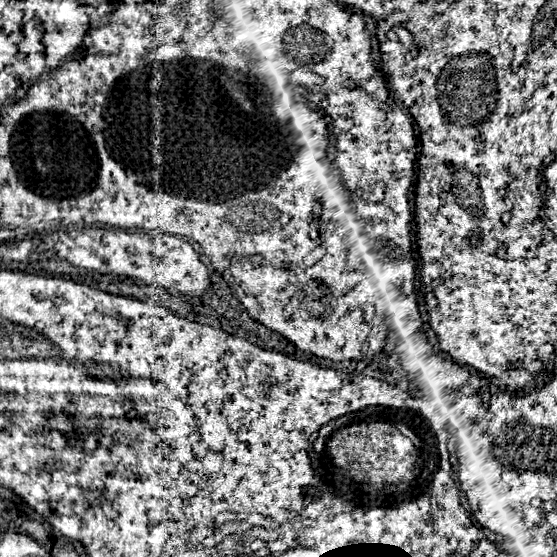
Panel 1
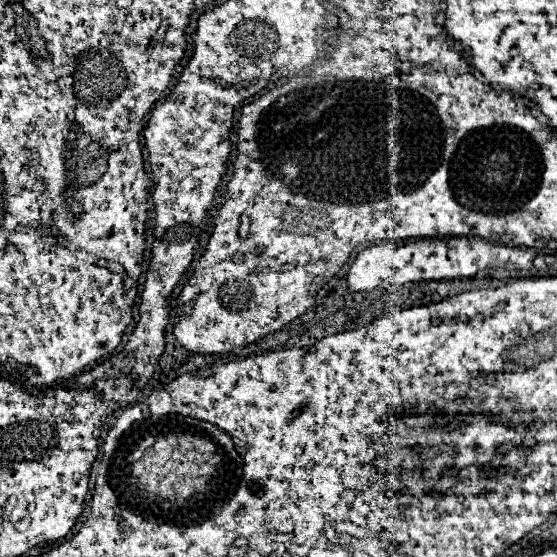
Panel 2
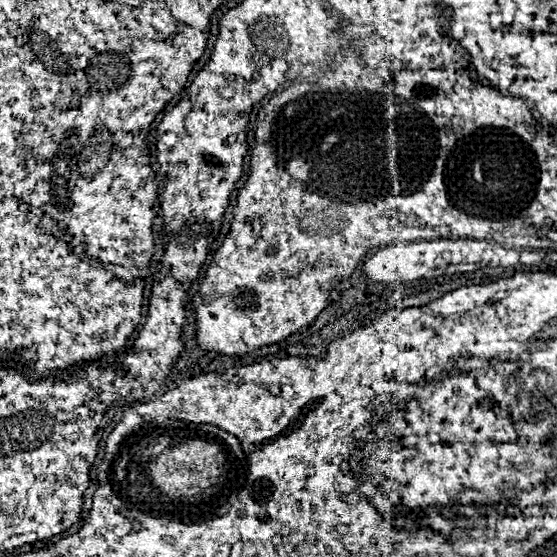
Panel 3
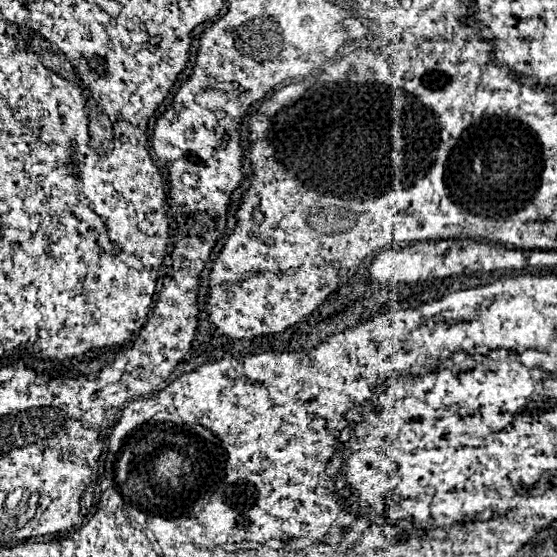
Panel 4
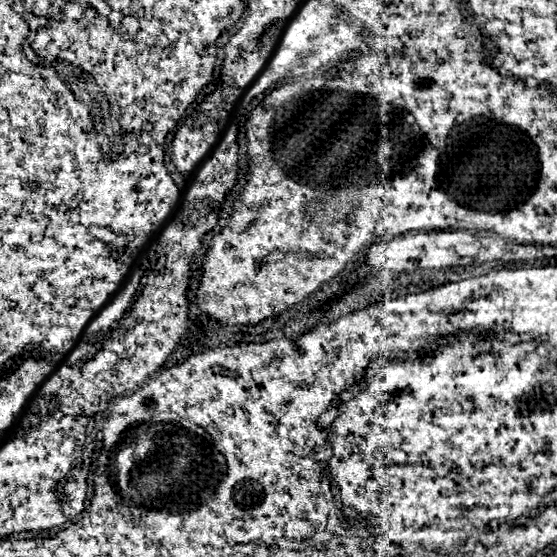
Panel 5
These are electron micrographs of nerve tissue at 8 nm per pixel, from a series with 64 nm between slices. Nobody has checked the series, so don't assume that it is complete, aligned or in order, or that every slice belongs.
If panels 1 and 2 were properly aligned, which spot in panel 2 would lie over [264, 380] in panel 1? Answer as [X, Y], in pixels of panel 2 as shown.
[285, 383]

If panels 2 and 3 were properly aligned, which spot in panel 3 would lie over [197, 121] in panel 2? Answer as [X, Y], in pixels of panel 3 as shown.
[208, 117]

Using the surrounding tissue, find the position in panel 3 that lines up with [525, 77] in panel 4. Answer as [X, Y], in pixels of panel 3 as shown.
[513, 89]

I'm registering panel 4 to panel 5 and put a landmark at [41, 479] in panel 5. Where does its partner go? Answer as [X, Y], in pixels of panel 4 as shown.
[60, 481]

